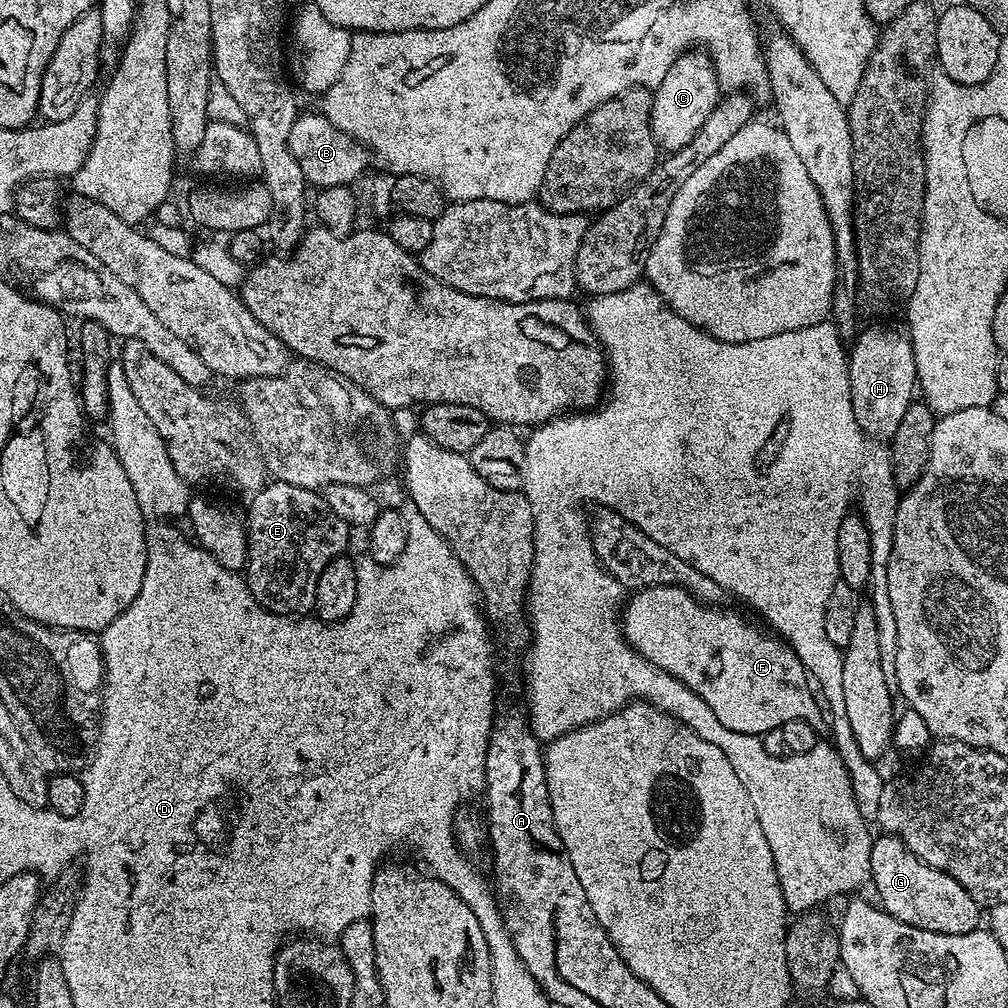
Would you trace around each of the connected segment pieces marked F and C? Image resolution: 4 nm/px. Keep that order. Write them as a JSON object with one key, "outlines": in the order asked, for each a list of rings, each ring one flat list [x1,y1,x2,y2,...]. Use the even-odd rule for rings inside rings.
{"outlines":[[[673,584,637,588,627,597,622,608,624,643,642,658,654,662,654,666,666,670,666,674,690,686,690,690,698,694,710,710,714,710,718,722,722,722,726,730,760,736,772,727,790,722,790,718,802,718,802,722,823,725,820,704,812,693,808,671,797,658,795,647,775,635,767,636,746,617,736,612,723,612,722,609,697,600,684,588]],[[707,51,680,53,679,58,672,61,666,78,655,88,652,97,652,133,657,145,668,154,686,146,702,129,721,97,722,89,716,77,716,67,712,65,712,57]]]}

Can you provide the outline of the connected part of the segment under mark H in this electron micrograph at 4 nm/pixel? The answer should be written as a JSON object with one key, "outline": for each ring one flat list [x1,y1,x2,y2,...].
{"outline":[[876,322,873,328,863,329,847,353,854,418,865,436,877,442,892,441,906,410,914,403,912,395,918,392,912,335,907,327,892,323,896,322]]}

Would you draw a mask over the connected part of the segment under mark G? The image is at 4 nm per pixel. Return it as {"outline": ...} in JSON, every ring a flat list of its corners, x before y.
{"outline":[[877,835,873,839,869,858,872,867,870,884,876,887,875,899,879,907,898,918,898,922,906,922,918,930,930,930,938,934,966,934,981,927,981,905,976,904,974,898,970,898,970,894,966,894,966,890,958,886,954,878,950,878,950,874,934,870,934,866,910,854,910,850,906,850,898,837]]}

